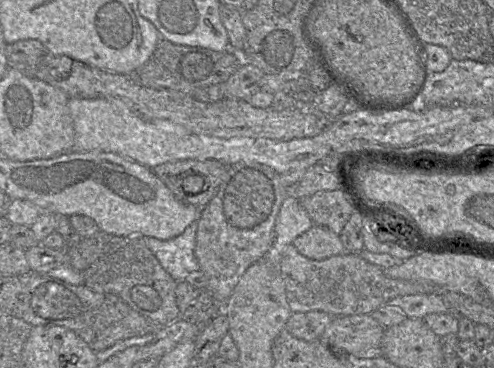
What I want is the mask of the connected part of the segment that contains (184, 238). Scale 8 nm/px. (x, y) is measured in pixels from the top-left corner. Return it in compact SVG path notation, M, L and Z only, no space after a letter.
M194 221L180 235L168 240L144 237L146 245L161 266L177 282L200 269L195 256L197 223Z

